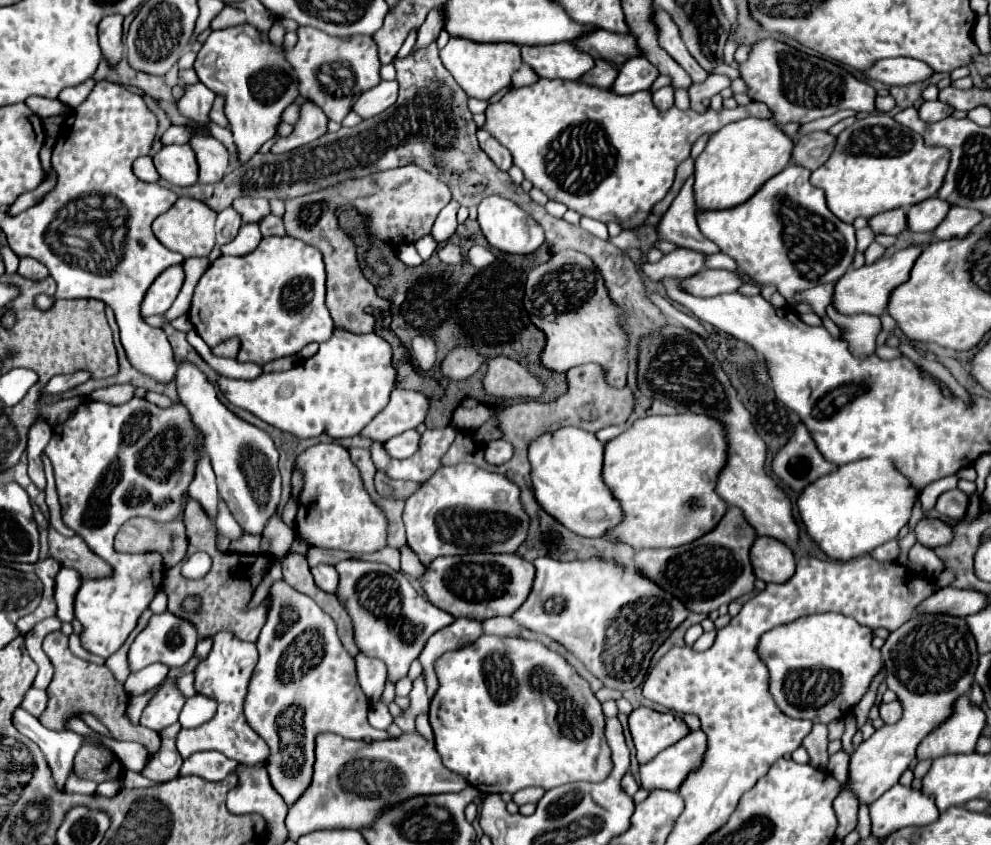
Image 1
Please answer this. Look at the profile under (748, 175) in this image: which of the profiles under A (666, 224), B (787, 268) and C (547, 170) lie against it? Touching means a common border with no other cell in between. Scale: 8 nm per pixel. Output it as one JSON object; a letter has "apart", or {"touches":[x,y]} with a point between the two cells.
{"A":{"touches":[693,192]},"B":{"touches":[751,196]},"C":{"touches":[740,119]}}

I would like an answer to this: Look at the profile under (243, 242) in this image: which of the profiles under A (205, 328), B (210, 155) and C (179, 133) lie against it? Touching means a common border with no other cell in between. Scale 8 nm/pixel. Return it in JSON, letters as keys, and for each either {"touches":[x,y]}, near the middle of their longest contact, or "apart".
{"A":{"touches":[243,254]},"B":"apart","C":"apart"}

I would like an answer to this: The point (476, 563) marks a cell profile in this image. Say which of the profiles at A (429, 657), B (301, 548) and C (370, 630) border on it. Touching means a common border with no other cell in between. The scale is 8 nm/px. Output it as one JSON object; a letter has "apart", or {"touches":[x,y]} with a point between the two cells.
{"A":{"touches":[469,618]},"B":"apart","C":{"touches":[439,606]}}

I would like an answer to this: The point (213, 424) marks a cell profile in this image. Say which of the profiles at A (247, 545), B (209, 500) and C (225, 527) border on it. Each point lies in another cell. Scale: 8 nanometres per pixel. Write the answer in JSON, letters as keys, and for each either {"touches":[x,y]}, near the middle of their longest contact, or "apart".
{"A":{"touches":[252,534]},"B":{"touches":[213,471]},"C":{"touches":[232,515]}}

